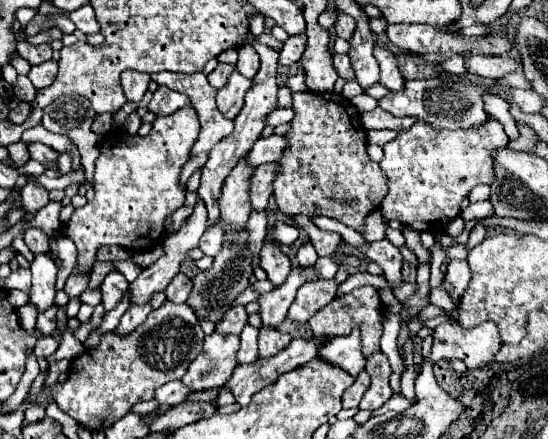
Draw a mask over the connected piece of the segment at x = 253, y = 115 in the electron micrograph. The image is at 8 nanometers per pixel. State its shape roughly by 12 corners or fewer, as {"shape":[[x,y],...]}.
{"shape":[[256,45],[262,59],[234,131],[202,167],[200,189],[210,227],[232,167],[252,149],[270,111],[278,109],[278,53]]}

